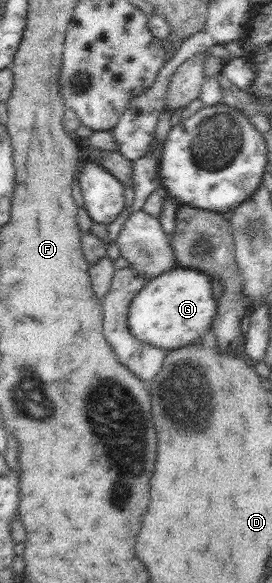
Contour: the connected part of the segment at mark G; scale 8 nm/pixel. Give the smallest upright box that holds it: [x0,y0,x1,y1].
[127,264,217,351]

